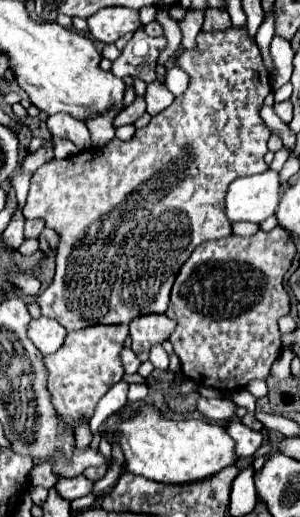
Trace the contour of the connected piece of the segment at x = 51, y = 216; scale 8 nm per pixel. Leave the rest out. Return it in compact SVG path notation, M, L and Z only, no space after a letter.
M230 27L226 31L216 31L216 33L200 31L196 35L196 49L192 49L192 51L184 49L178 57L174 57L174 67L188 73L188 77L190 77L188 89L184 91L184 95L176 97L170 107L166 107L164 111L154 115L146 127L136 129L136 133L130 141L120 141L114 137L102 151L88 149L88 151L82 151L82 153L62 159L62 161L52 159L52 161L44 163L42 167L38 167L36 173L32 175L32 183L30 183L30 191L28 191L28 199L26 199L26 207L24 207L24 217L26 219L42 217L46 221L46 227L52 227L60 235L54 283L42 295L38 295L36 303L40 305L42 315L58 319L58 323L64 325L68 331L82 329L88 325L100 325L100 323L106 323L106 325L130 323L138 315L164 313L168 307L170 287L172 287L180 267L184 265L184 261L192 255L192 251L204 241L214 241L214 239L222 239L222 237L230 235L232 223L224 215L224 195L226 195L228 185L236 177L264 173L268 169L268 165L264 163L264 155L268 151L266 141L270 137L270 129L262 121L260 109L262 109L264 97L272 91L272 83L270 83L270 71L266 69L266 65L262 61L262 51L256 45L256 41L250 39L248 29L246 27Z

